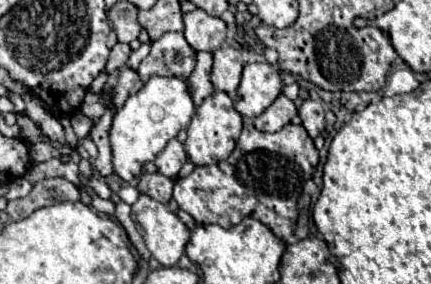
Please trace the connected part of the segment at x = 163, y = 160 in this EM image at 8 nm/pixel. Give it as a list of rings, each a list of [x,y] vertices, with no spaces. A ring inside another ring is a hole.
[[[170,139],[168,145],[164,147],[164,151],[156,157],[154,163],[156,163],[156,167],[158,167],[158,171],[162,175],[176,179],[178,173],[180,173],[180,169],[182,169],[182,165],[186,163],[186,159],[188,157],[186,157],[184,145],[178,139]]]

